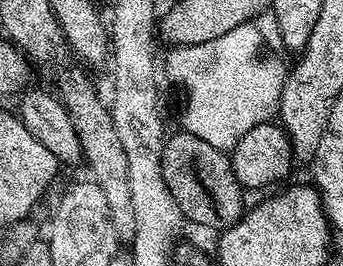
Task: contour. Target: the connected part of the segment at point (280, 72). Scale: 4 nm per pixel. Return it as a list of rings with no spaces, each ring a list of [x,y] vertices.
[[[247,22],[238,24],[226,36],[218,36],[218,40],[210,40],[206,44],[193,46],[172,46],[168,54],[168,78],[178,85],[184,86],[184,126],[187,133],[198,136],[198,140],[206,140],[206,144],[214,144],[221,148],[231,148],[236,141],[242,140],[245,130],[254,128],[260,122],[269,121],[270,116],[277,113],[282,84],[286,77],[285,67],[280,67],[272,58],[263,58],[264,38],[256,24]]]

